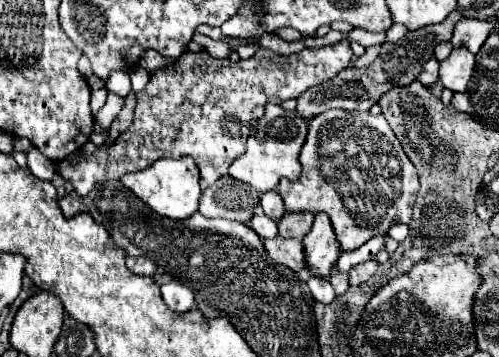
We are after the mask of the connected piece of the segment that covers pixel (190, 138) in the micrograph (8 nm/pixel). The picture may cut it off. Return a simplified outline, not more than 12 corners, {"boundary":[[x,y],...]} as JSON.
{"boundary":[[346,39],[232,63],[186,51],[136,93],[132,125],[58,173],[96,183],[188,155],[206,189],[266,103],[350,65]]}

